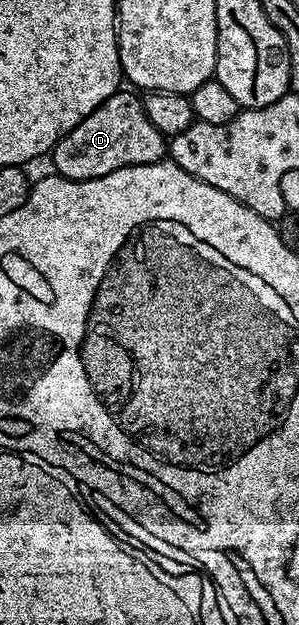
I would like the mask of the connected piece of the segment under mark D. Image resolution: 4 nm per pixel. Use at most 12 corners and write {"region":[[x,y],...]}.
{"region":[[121,88],[58,140],[75,182],[165,157],[141,95]]}

